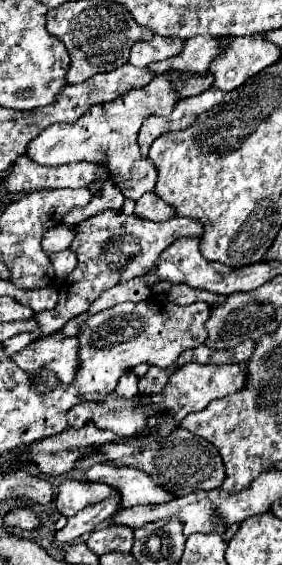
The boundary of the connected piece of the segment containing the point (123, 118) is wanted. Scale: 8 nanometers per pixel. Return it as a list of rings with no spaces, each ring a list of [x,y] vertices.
[[[157,75],[147,87],[135,89],[117,97],[107,105],[91,107],[83,117],[75,123],[55,123],[47,127],[39,137],[35,137],[27,149],[27,155],[39,165],[59,167],[65,163],[77,161],[105,161],[111,171],[113,183],[121,189],[127,199],[137,201],[141,195],[151,193],[157,181],[155,167],[149,159],[141,157],[137,147],[137,131],[141,127],[143,117],[149,115],[169,115],[175,107],[175,97],[171,97],[171,89],[167,89],[167,81],[163,75]]]

